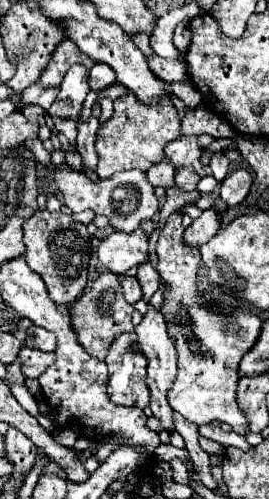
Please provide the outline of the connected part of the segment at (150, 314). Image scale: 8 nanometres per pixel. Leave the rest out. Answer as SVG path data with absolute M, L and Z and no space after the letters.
M148 306L148 312L144 314L142 322L134 328L134 334L136 334L136 342L142 350L142 354L148 360L148 378L146 378L146 382L148 382L148 388L150 388L150 394L152 394L150 410L162 422L164 430L172 432L174 430L172 410L170 410L170 404L166 400L166 392L170 390L170 386L174 382L174 376L176 376L176 350L174 350L174 340L170 340L168 326L166 326L166 320L162 318L160 310L154 308L154 306Z

